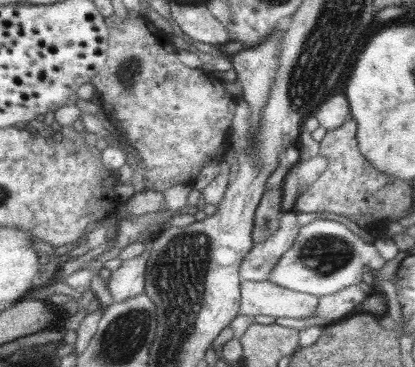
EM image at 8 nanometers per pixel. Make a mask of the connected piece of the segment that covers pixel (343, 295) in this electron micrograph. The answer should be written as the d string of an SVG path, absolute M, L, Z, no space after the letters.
M351 285L331 295L321 296L314 309L314 315L311 314L308 317L321 317L321 319L326 319L328 325L331 321L337 322L337 319L345 319L369 295L359 287L360 285Z

